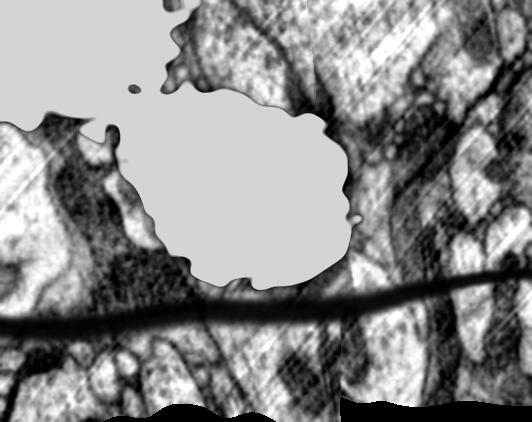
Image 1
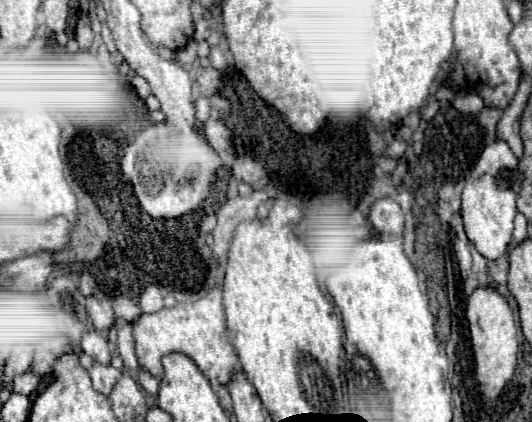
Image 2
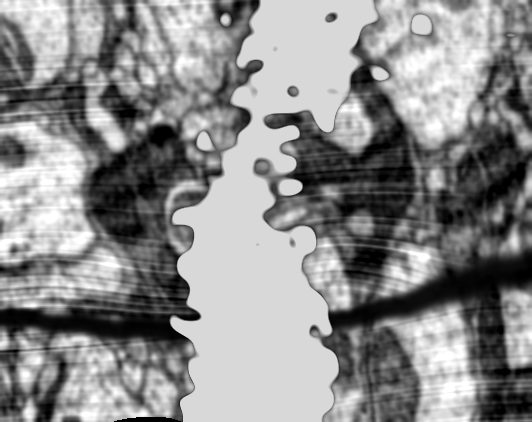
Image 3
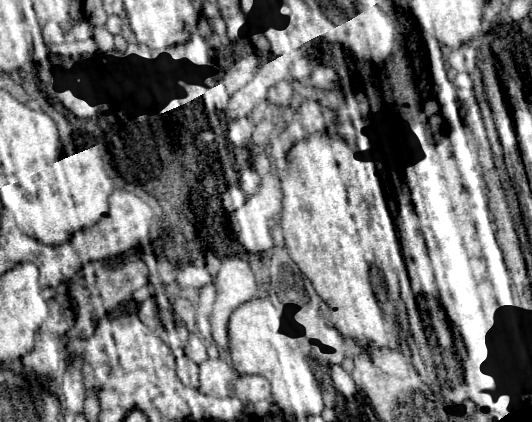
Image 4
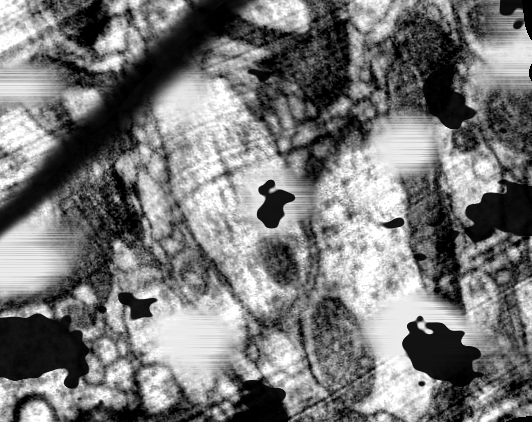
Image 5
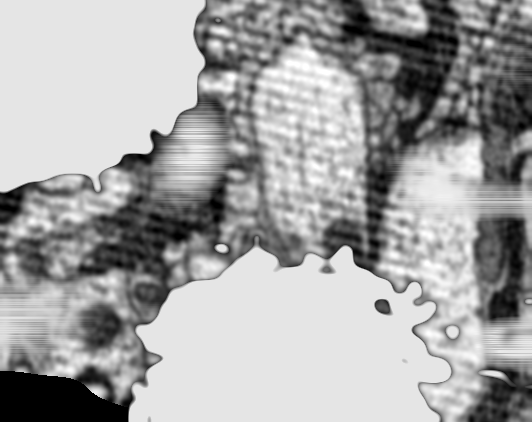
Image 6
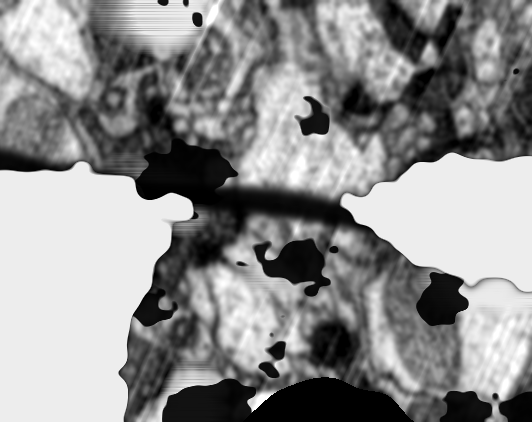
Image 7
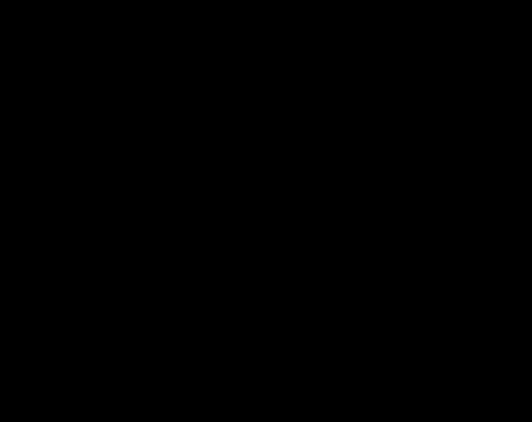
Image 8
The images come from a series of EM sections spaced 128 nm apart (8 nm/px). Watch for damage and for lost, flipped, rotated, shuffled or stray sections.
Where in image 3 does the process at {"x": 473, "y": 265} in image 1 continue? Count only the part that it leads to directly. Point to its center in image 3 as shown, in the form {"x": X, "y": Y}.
{"x": 523, "y": 323}

